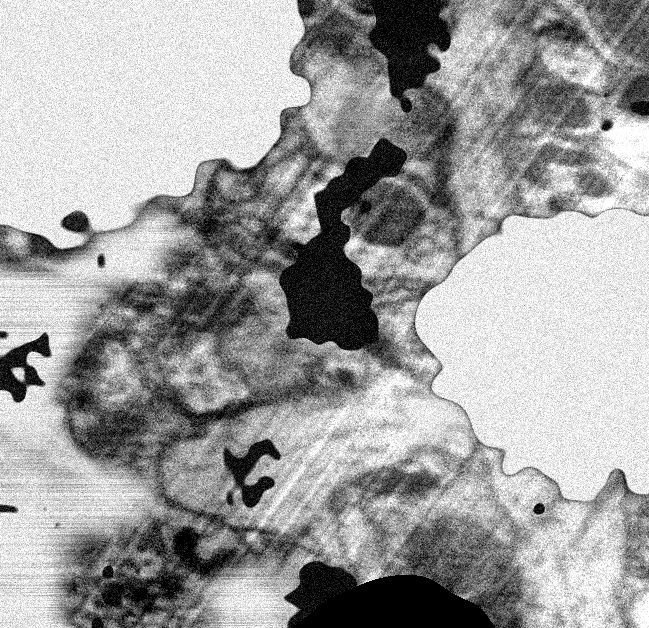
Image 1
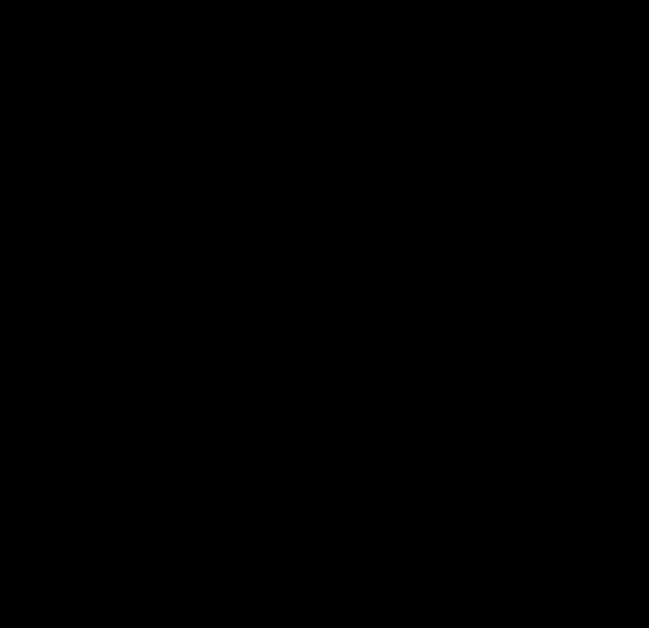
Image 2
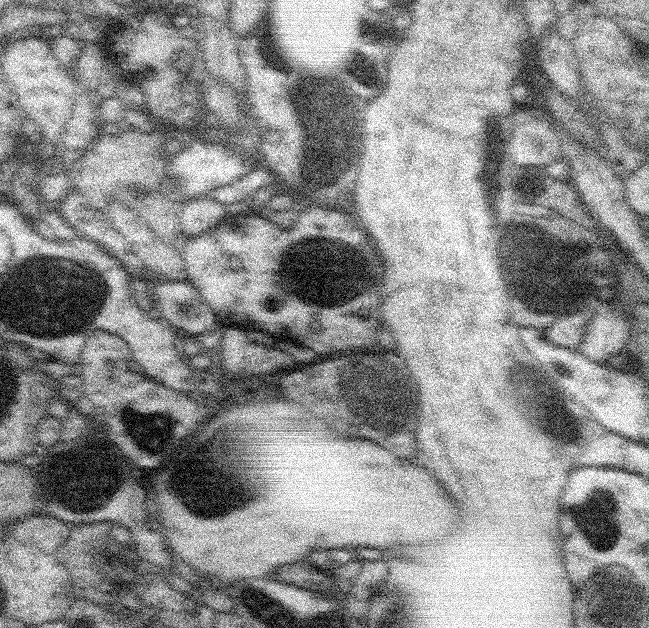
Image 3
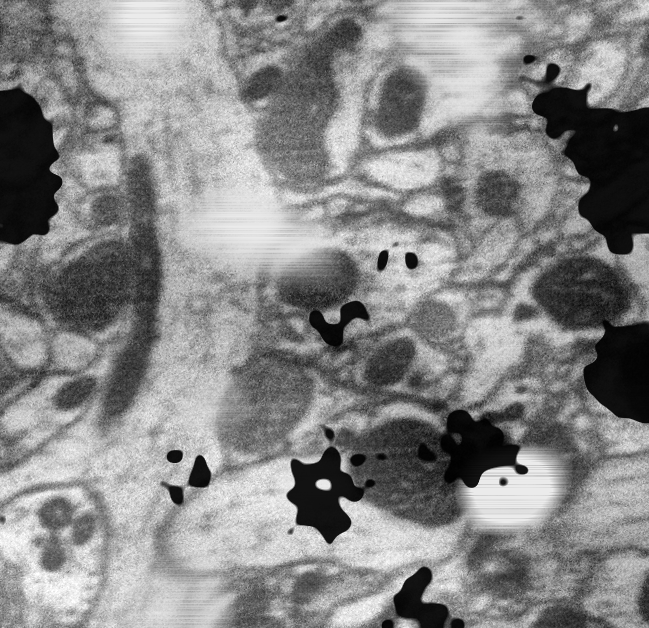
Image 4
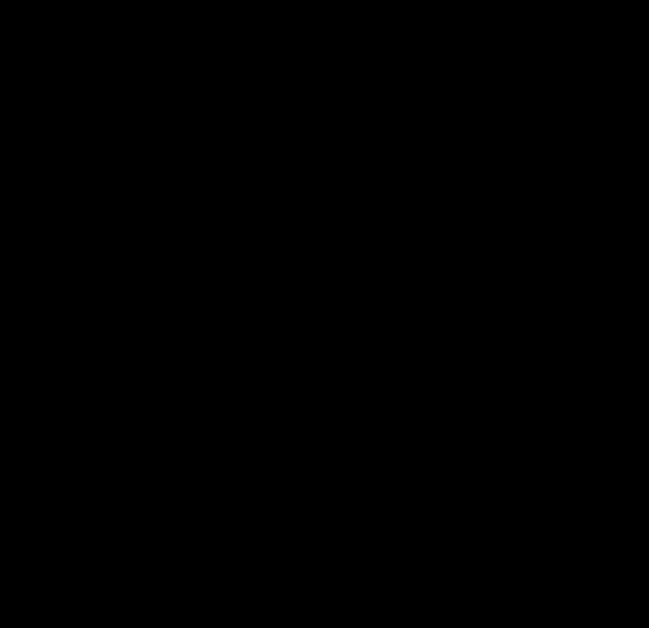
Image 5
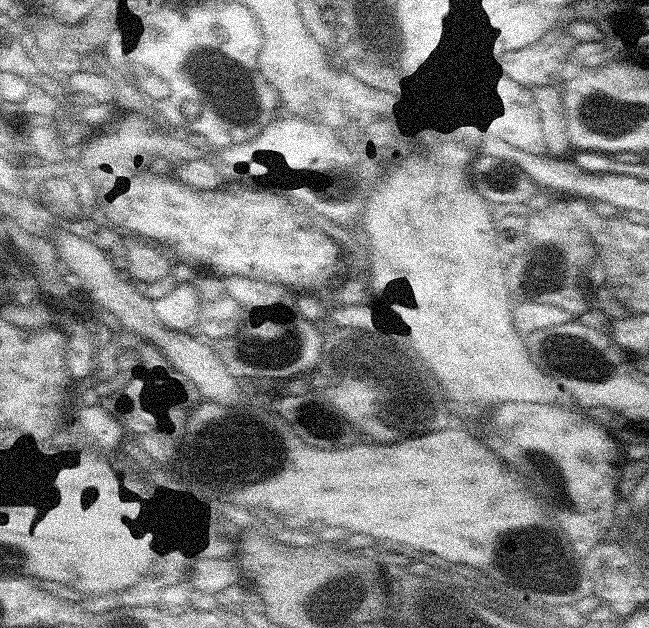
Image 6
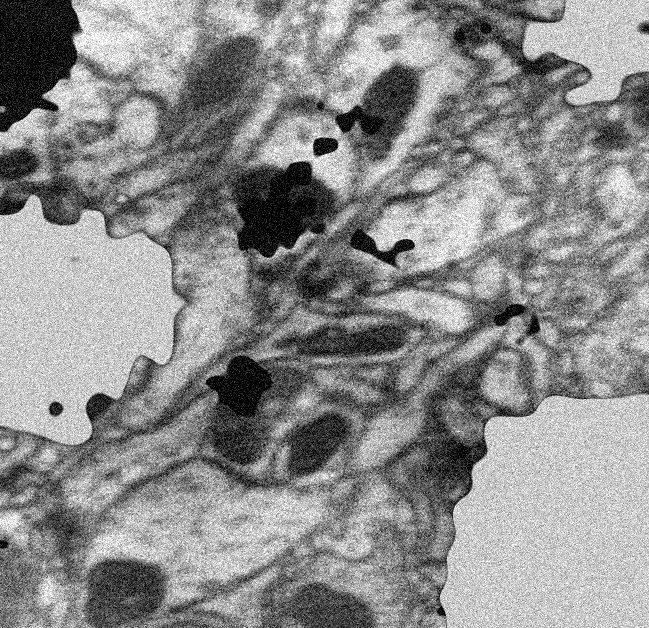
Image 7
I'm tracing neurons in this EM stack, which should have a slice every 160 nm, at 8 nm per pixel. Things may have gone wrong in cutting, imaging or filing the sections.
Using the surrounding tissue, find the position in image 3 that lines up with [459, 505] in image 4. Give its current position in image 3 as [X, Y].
[186, 499]

